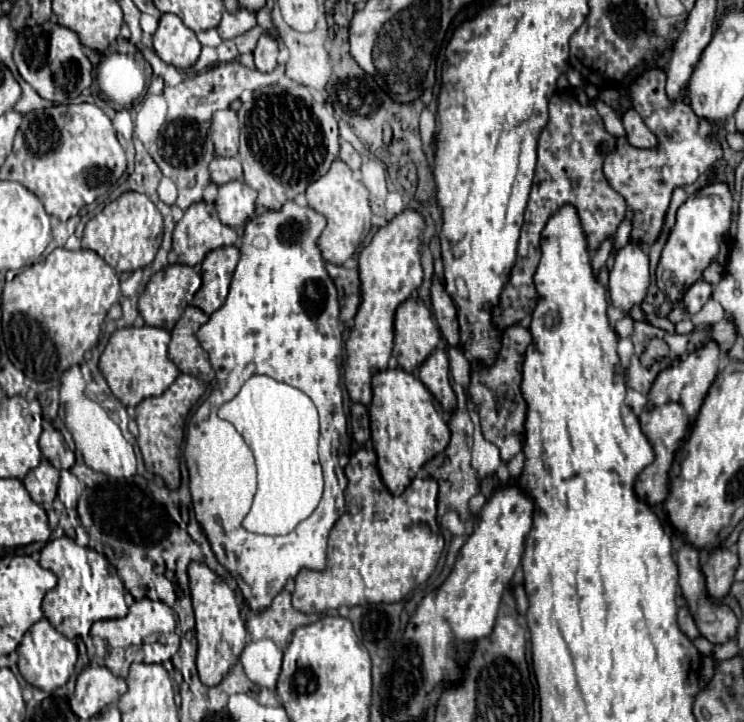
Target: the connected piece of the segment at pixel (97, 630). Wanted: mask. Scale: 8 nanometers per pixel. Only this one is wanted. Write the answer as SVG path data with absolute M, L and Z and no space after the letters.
M140 599L130 605L130 611L122 619L108 619L108 621L98 621L92 627L92 635L100 635L106 643L108 649L108 661L106 667L118 675L126 677L128 667L134 661L140 663L164 663L166 659L172 659L172 655L180 647L182 635L178 633L178 621L174 611L162 603L162 601L150 601L150 599Z

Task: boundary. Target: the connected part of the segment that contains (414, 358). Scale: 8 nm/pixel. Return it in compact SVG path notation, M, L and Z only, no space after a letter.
M408 297L394 315L394 357L404 371L414 371L436 349L438 327L418 297Z

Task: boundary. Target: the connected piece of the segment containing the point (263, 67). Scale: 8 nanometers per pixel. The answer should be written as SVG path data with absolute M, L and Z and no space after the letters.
M264 33L258 39L258 45L254 49L254 63L258 71L272 71L276 67L276 57L278 57L278 41Z

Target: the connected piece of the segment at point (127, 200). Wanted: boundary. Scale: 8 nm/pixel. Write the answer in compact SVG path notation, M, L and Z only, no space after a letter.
M128 191L108 203L96 217L86 223L81 248L96 251L116 273L136 271L154 261L156 251L162 243L162 229L162 215L154 203L142 193Z

